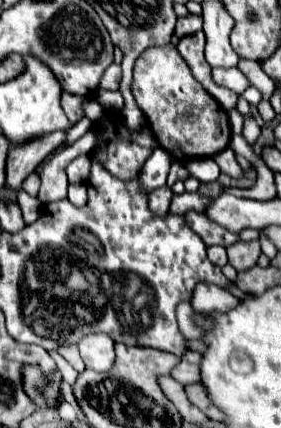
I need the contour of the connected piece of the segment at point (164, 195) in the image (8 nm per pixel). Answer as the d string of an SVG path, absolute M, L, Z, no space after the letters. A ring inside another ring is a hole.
M161 187L149 193L149 209L159 217L165 217L169 213L169 201L171 201L169 187Z

